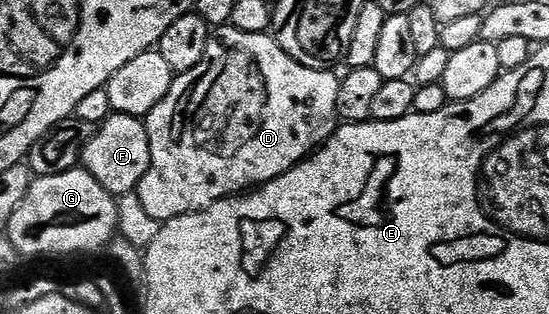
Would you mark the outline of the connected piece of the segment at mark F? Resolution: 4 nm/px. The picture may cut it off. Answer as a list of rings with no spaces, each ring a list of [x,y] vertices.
[[[111,114],[104,123],[97,125],[94,136],[84,146],[80,164],[115,198],[135,191],[150,165],[150,143],[145,123],[137,116]]]

